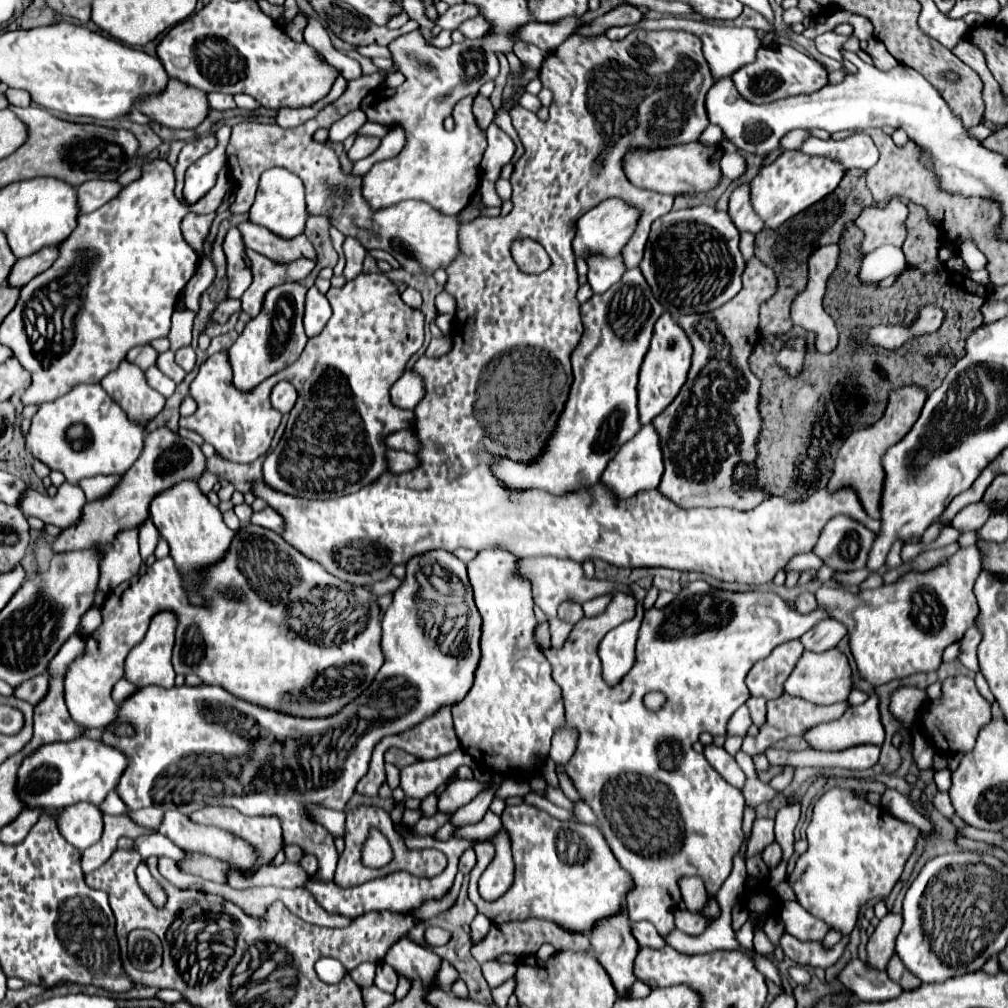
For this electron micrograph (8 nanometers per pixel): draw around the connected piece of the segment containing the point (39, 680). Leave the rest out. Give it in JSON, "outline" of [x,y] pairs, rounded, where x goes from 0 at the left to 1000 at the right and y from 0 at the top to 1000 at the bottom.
{"outline":[[[39,670],[39,672],[33,672],[25,678],[21,678],[19,682],[15,682],[15,691],[23,693],[23,695],[29,695],[31,699],[37,699],[49,686],[49,676],[47,672]]]}

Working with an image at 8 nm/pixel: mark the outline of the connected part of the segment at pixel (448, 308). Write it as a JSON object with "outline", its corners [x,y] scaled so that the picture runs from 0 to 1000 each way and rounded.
{"outline":[[[438,289],[432,295],[432,305],[436,311],[451,311],[451,297],[443,289]]]}

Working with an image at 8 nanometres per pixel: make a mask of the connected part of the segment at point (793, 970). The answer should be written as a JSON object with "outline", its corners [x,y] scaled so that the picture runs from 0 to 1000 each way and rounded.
{"outline":[[[787,958],[783,961],[783,968],[790,975],[800,977],[805,972],[805,967],[800,960],[796,958]]]}

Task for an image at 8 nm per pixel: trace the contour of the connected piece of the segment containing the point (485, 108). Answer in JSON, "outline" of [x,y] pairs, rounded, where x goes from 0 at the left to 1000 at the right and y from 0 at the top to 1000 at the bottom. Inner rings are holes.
{"outline":[[[473,94],[471,100],[469,100],[469,114],[471,114],[471,120],[477,126],[477,130],[481,130],[487,124],[489,116],[491,116],[491,110],[489,110],[487,100],[483,96]]]}

